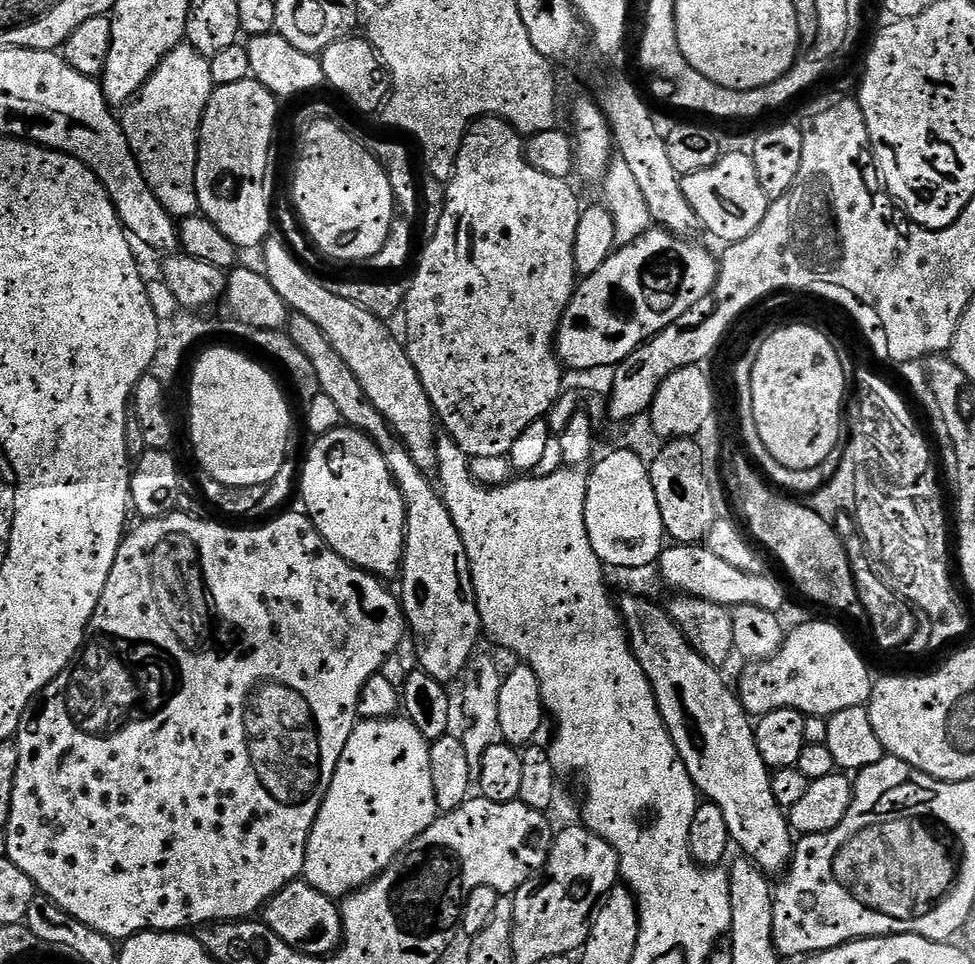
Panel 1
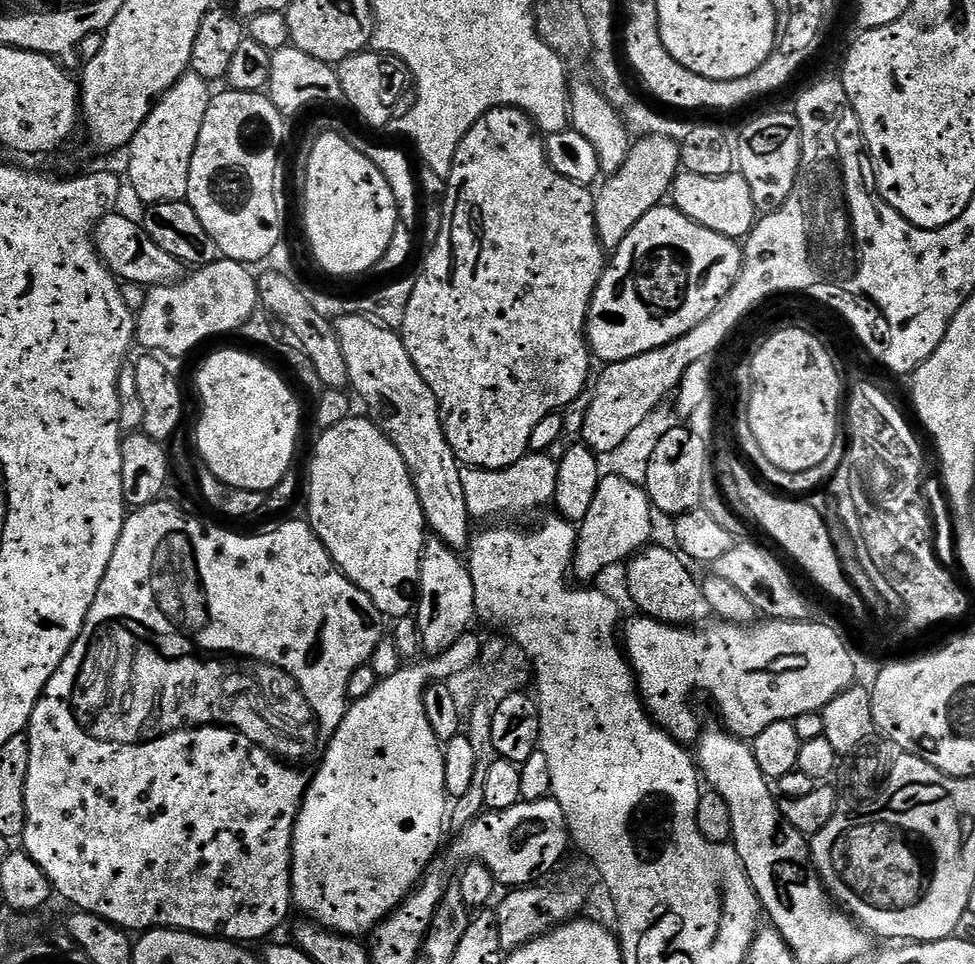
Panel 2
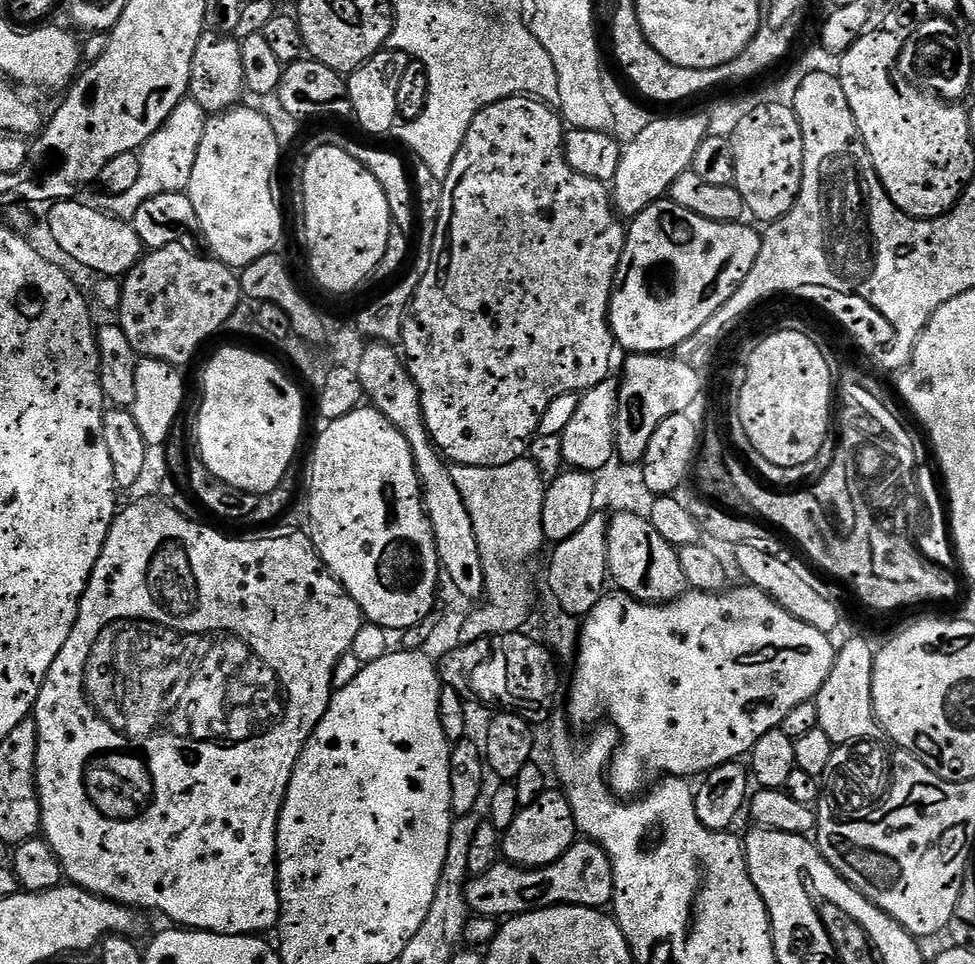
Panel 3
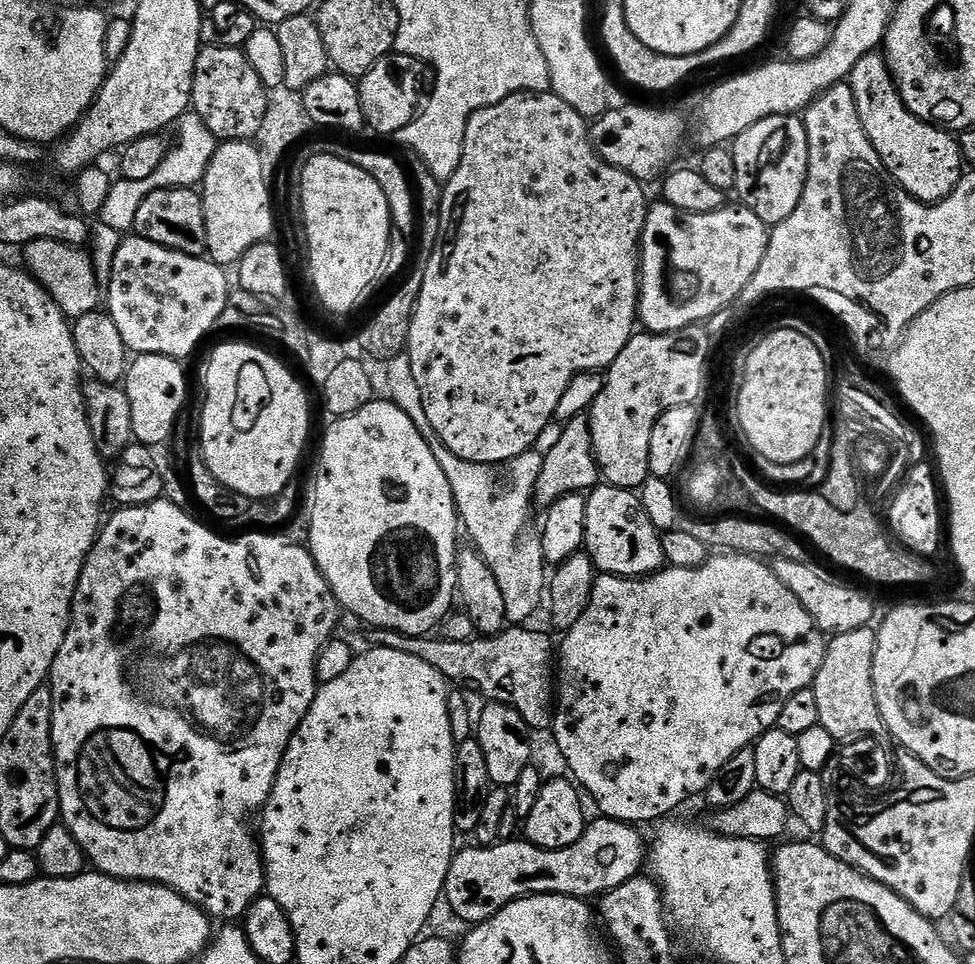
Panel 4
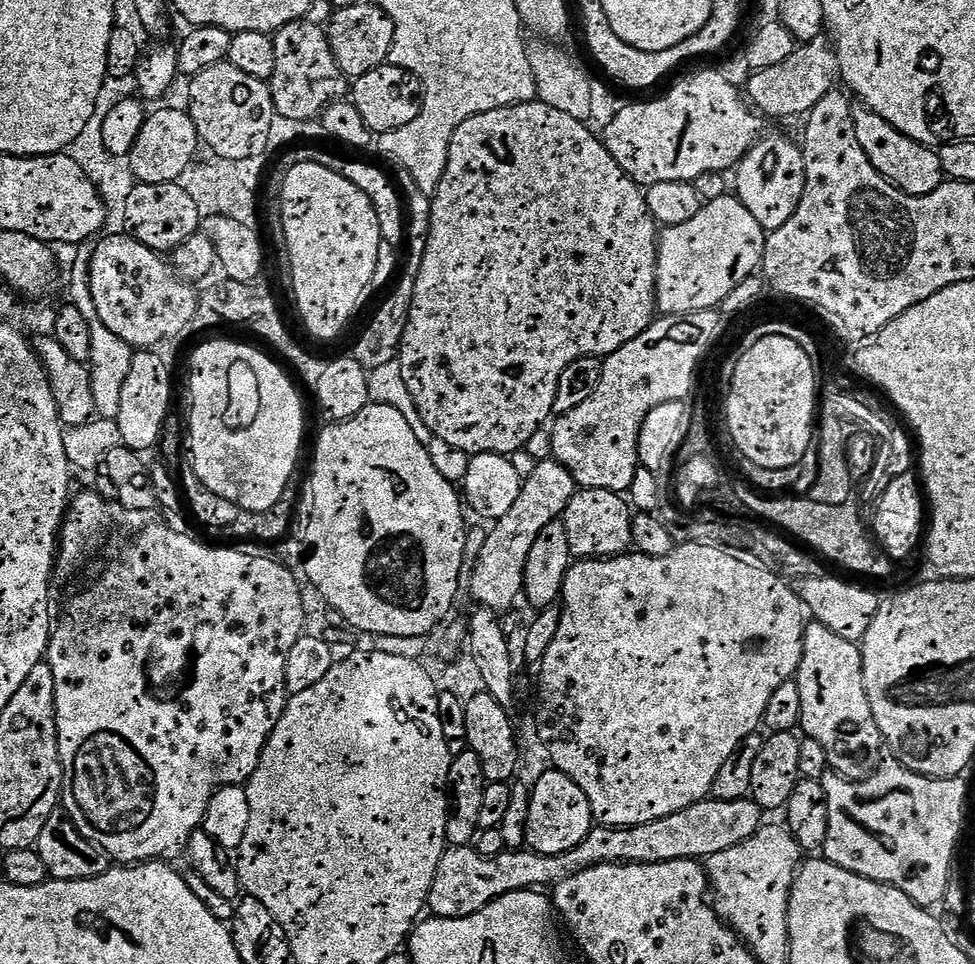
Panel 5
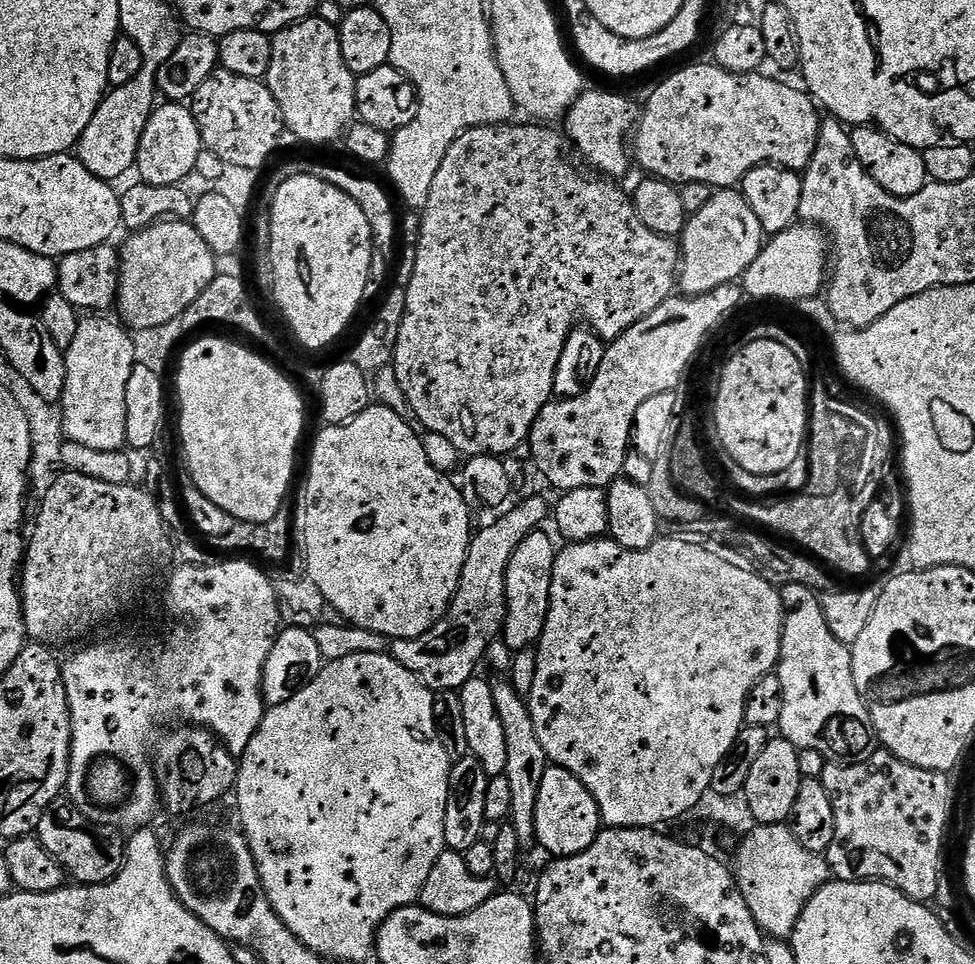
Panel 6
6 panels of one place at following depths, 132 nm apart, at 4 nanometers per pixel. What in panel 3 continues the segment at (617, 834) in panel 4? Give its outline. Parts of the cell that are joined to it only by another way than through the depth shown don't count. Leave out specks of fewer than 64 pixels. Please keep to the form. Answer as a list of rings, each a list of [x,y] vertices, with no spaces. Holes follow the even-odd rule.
[[[580,838],[562,858],[545,868],[521,868],[498,862],[490,870],[473,875],[467,881],[465,901],[475,915],[493,918],[509,918],[532,909],[566,904],[603,909],[612,903],[612,863],[597,844]]]

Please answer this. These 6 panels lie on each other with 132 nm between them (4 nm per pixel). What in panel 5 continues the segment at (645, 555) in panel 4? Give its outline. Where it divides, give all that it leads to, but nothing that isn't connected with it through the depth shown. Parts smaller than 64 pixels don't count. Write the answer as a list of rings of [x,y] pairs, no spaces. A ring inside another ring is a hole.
[[[597,488],[577,490],[574,498],[570,498],[562,517],[573,557],[603,558],[625,555],[633,547],[633,515],[629,501],[619,492]]]

